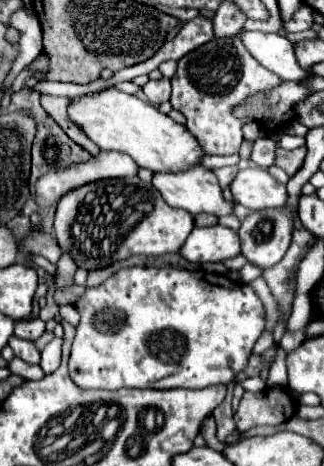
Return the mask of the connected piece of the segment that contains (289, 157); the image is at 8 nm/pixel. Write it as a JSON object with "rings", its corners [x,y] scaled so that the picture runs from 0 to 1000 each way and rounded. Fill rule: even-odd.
{"rings":[[[932,311],[932,315],[907,320],[907,324],[877,324],[877,320],[858,315],[852,320],[852,354],[870,358],[901,380],[938,354],[938,324],[951,324],[944,311]]]}

